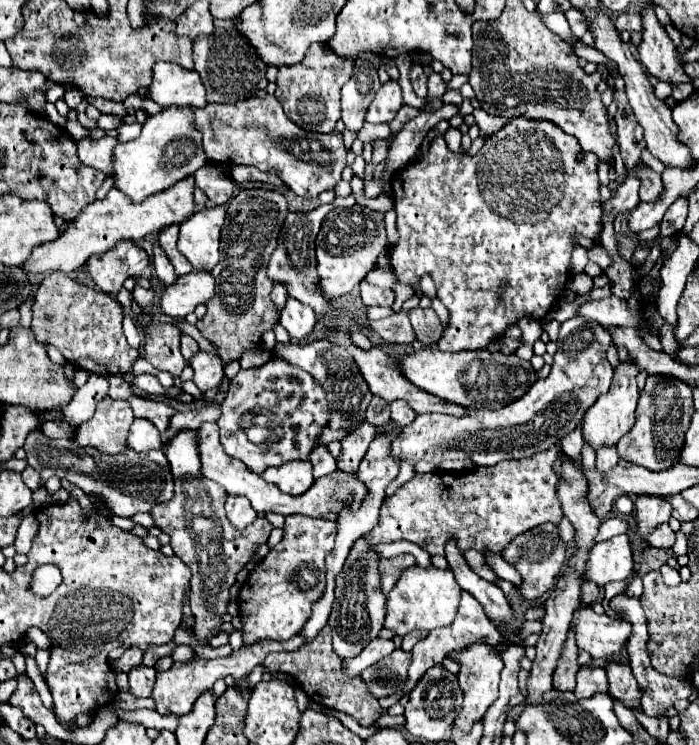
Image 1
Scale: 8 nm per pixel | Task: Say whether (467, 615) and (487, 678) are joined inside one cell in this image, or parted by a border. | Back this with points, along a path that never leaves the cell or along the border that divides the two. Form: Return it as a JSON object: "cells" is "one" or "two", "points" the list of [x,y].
{"cells":"two","points":[[449,658],[449,654],[469,650],[471,646],[475,646],[478,643],[486,643],[487,646],[495,647]]}

